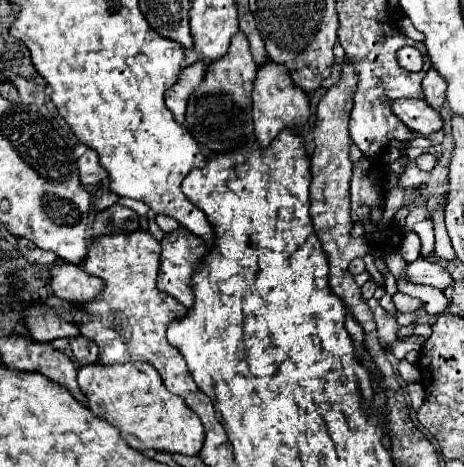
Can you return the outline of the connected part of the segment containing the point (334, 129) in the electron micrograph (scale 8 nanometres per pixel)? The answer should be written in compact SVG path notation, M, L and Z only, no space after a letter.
M346 62L342 68L340 82L332 88L328 88L326 96L318 104L316 112L316 124L314 124L314 144L316 150L312 154L312 184L310 184L310 218L314 224L314 230L318 234L318 240L322 244L322 250L328 258L330 274L328 282L332 292L344 300L348 312L358 320L358 324L364 328L366 334L366 348L370 348L370 354L380 368L384 378L394 378L394 368L388 362L376 334L376 324L374 316L368 308L368 304L360 296L360 288L356 286L354 278L348 274L348 264L352 258L364 258L370 248L364 236L352 238L352 218L348 216L348 180L352 176L352 160L348 158L348 146L350 146L350 134L348 134L348 120L350 120L350 110L352 110L352 90L356 88L356 72L352 72L352 66Z

